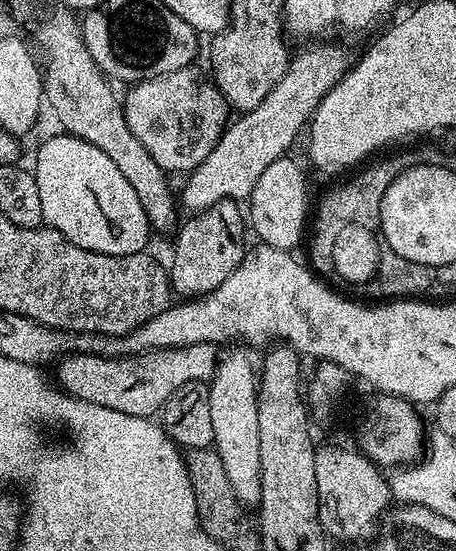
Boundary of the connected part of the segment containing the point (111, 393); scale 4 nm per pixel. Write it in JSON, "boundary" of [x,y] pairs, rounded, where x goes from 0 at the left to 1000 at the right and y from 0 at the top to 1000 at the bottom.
{"boundary":[[[423,624],[393,632],[340,632],[333,639],[318,639],[305,646],[204,646],[202,642],[171,642],[143,648],[125,662],[127,690],[138,711],[164,719],[171,726],[191,726],[211,737],[237,737],[237,744],[263,744],[272,751],[338,759],[353,750],[357,737],[417,690],[458,691],[476,668],[482,639],[467,624]]]}

